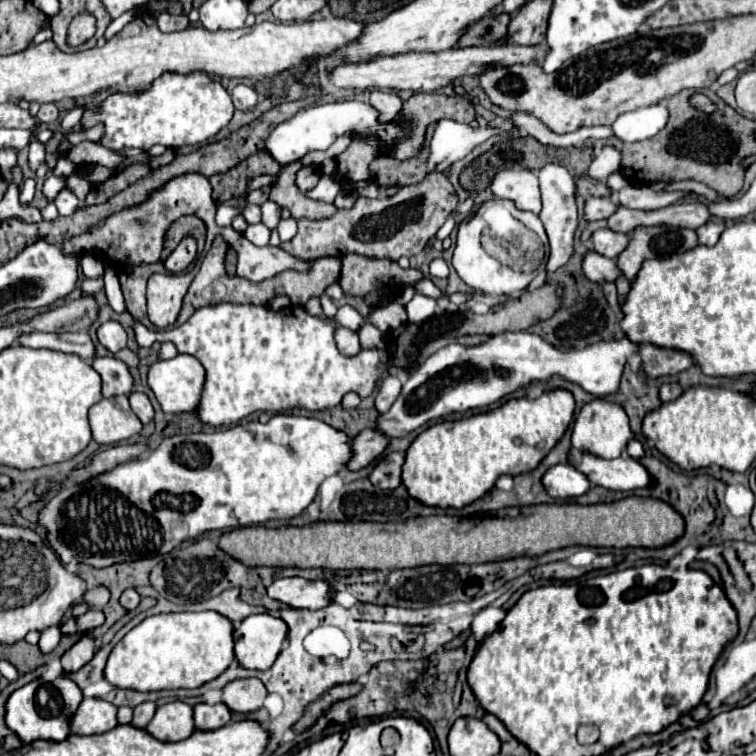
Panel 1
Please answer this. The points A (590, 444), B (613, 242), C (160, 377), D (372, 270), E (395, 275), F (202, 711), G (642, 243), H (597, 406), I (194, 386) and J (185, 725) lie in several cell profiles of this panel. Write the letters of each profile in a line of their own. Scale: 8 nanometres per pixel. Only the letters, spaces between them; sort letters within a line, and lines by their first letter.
A H
B
C I
D E
F
G
J

